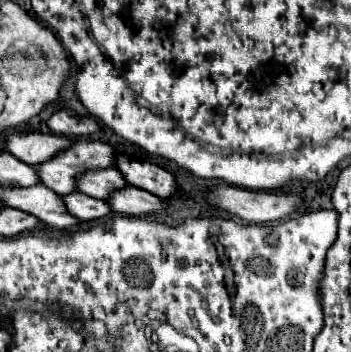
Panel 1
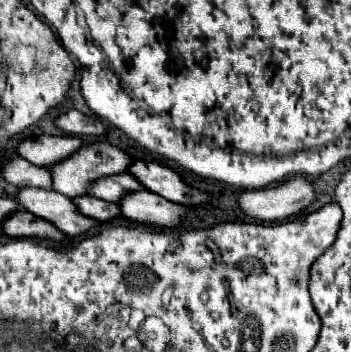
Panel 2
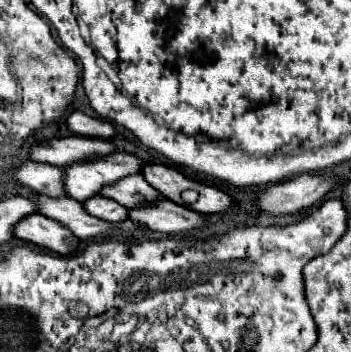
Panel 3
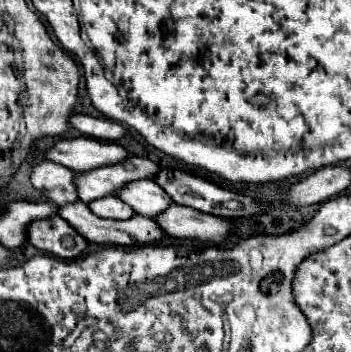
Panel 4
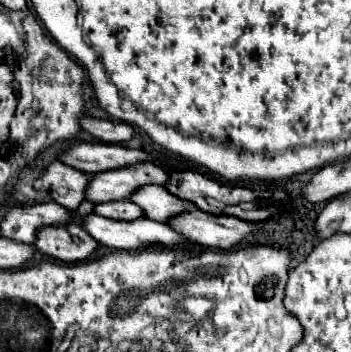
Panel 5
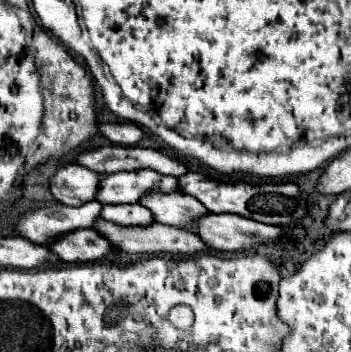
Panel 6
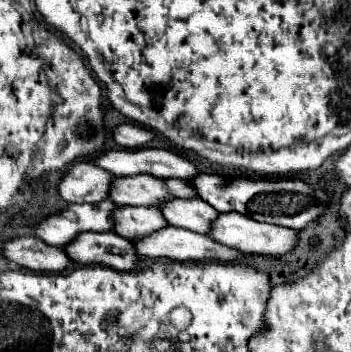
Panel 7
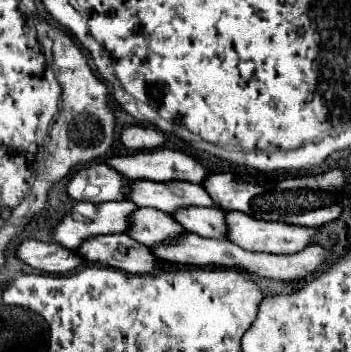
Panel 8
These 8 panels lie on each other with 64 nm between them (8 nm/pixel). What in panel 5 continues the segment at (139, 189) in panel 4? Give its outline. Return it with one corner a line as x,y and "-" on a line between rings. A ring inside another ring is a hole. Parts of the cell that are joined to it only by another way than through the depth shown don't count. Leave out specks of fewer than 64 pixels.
148,184
148,188
142,188
140,192
136,192
136,196
132,196
132,202
138,204
140,208
144,208
146,216
156,220
156,222
168,222
178,214
184,214
188,210
188,206
194,206
186,200
180,200
178,196
172,196
166,188
160,186
152,186

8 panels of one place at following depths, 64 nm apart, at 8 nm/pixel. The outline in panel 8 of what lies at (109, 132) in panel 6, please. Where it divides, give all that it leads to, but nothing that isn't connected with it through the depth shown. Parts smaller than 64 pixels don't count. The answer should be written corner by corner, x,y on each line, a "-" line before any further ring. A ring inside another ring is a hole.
142,126
124,128
120,138
122,138
122,144
128,150
136,150
136,152
140,152
140,150
156,150
156,148
164,146
164,142
166,142
166,136
160,130
142,128

